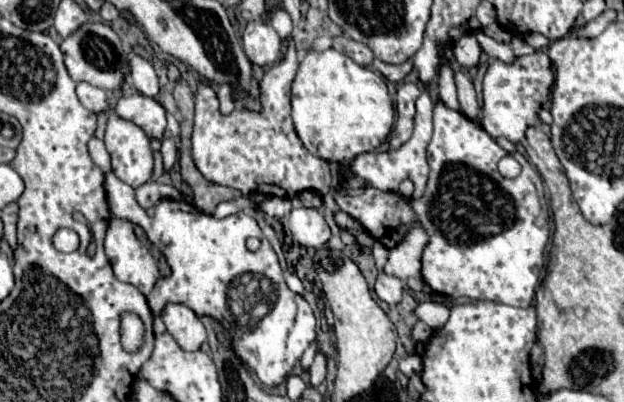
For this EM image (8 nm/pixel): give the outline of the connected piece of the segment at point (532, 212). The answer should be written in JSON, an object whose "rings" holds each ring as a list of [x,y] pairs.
{"rings":[[[440,101],[434,107],[434,135],[428,145],[430,177],[426,193],[422,199],[418,199],[418,203],[410,203],[398,193],[374,191],[374,187],[366,187],[364,195],[356,197],[336,195],[336,203],[342,211],[358,219],[364,229],[388,249],[398,245],[410,227],[422,225],[430,237],[422,255],[422,277],[432,291],[448,297],[468,297],[474,301],[530,307],[540,281],[540,271],[544,267],[544,249],[550,239],[550,231],[546,231],[546,213],[542,211],[549,210],[549,204],[540,174],[520,153],[514,153],[523,169],[516,179],[504,179],[498,173],[496,165],[504,155],[508,153],[498,147],[478,123],[458,111],[450,111]]]}

